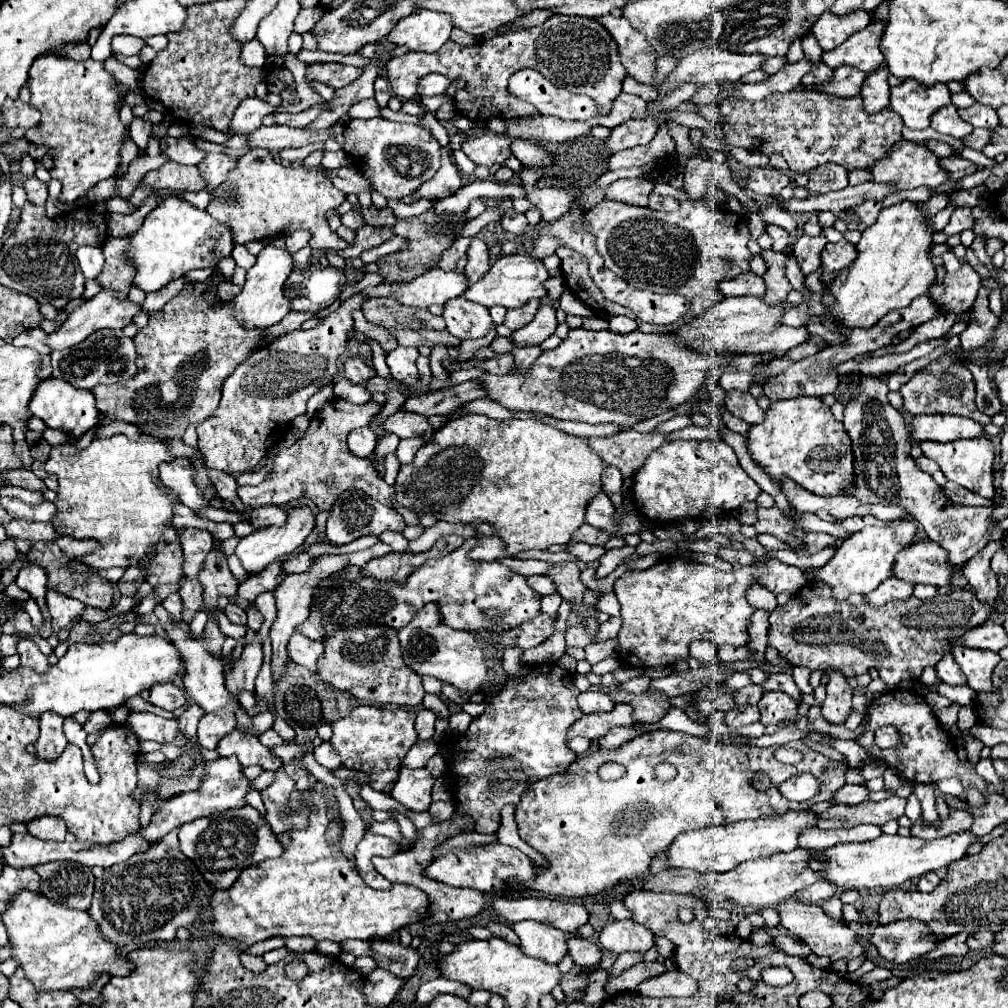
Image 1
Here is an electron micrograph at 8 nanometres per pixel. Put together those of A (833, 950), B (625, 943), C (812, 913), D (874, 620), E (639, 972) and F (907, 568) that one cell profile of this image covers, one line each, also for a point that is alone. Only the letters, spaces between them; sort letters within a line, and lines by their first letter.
A C
B
D
E
F

